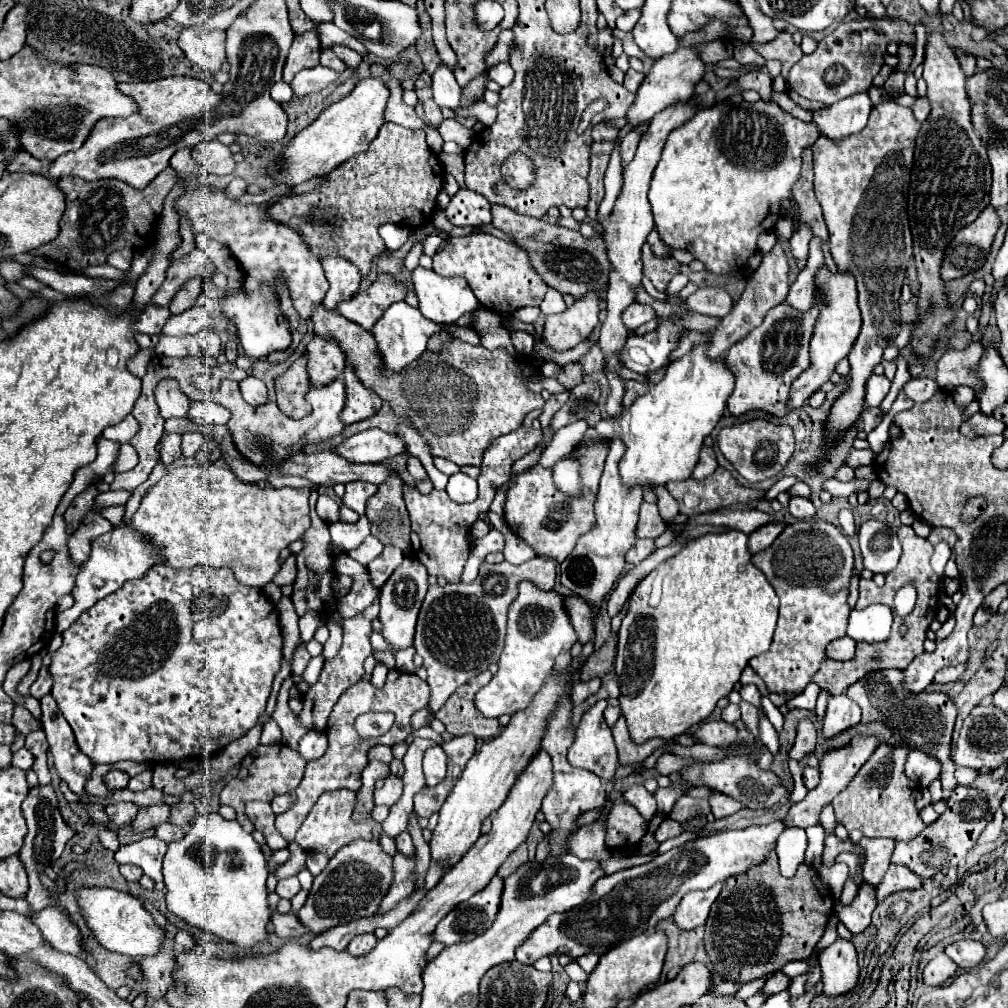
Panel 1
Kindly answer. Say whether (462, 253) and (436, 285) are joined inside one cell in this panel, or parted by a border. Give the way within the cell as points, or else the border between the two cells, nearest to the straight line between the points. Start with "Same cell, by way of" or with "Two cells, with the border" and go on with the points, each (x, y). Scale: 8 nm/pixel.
Two cells, with the border (432, 268), (436, 274), (443, 277), (464, 278), (472, 292), (476, 295), (481, 307)

